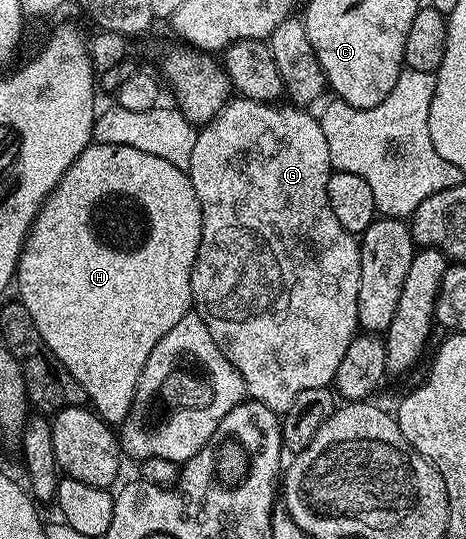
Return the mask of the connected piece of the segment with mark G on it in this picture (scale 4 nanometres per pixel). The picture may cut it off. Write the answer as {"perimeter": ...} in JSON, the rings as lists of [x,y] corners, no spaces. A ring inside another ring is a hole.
{"perimeter":[[[240,95],[234,96],[220,109],[212,119],[198,132],[195,147],[191,151],[188,174],[199,195],[201,204],[201,242],[191,275],[191,291],[195,311],[207,323],[211,339],[218,351],[229,360],[245,380],[246,394],[252,400],[271,407],[279,415],[291,407],[291,399],[299,391],[311,391],[311,387],[329,387],[333,377],[339,371],[347,347],[358,336],[357,304],[359,303],[359,275],[361,274],[361,247],[358,238],[349,233],[335,219],[331,203],[327,203],[327,179],[331,172],[331,151],[327,151],[327,139],[323,127],[312,112],[289,103],[270,103],[252,101]]]}

